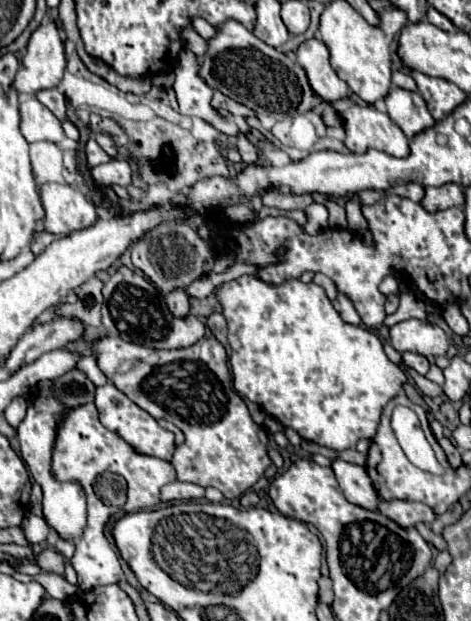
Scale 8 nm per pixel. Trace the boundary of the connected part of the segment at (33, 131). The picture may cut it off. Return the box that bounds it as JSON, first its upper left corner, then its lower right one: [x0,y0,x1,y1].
[19,97,65,160]

